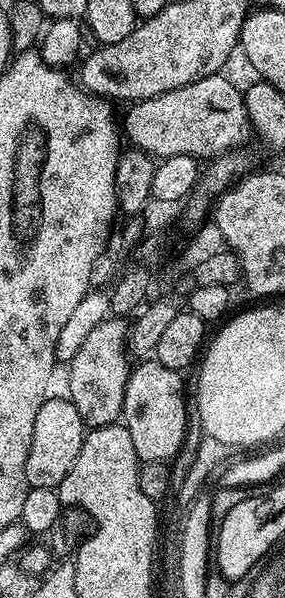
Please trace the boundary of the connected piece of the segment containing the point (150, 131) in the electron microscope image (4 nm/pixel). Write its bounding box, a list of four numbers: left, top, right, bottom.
[124,73,252,161]

